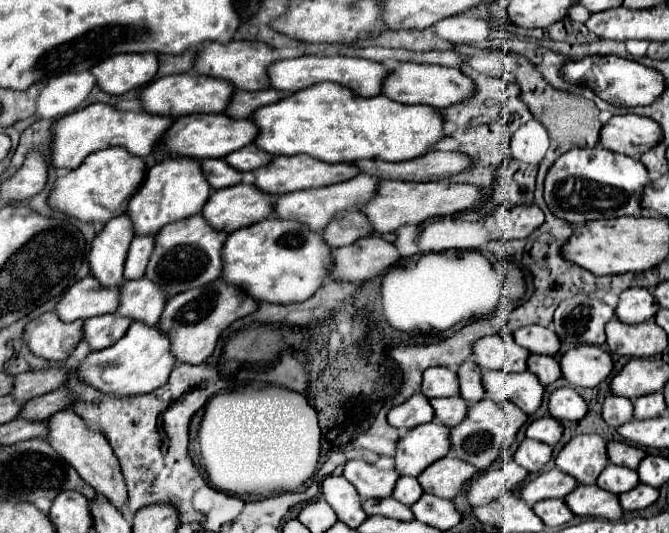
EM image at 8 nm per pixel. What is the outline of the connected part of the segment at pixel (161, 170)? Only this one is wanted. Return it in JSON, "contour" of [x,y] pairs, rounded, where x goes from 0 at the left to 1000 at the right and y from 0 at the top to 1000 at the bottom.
{"contour":[[[260,295],[254,302],[242,302],[230,310],[203,358],[203,366],[191,381],[191,407],[200,426],[200,441],[233,441],[251,418],[296,403],[296,392],[314,370],[314,347],[302,332],[302,317],[296,317],[296,302],[278,302],[278,295]]]}

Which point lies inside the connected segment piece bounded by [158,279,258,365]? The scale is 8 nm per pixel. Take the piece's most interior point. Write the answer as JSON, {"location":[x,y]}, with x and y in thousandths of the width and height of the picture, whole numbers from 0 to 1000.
{"location":[288,602]}

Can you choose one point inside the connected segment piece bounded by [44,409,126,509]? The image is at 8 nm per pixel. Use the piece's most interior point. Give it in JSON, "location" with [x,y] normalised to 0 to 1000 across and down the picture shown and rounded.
{"location":[130,846]}

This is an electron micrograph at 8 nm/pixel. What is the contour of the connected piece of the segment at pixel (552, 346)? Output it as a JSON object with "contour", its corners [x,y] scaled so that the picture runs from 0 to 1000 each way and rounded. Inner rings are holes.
{"contour":[[[789,610],[777,614],[765,625],[759,625],[774,647],[789,655],[792,662],[830,668],[837,655],[834,632],[822,614],[807,614],[807,610]]]}

